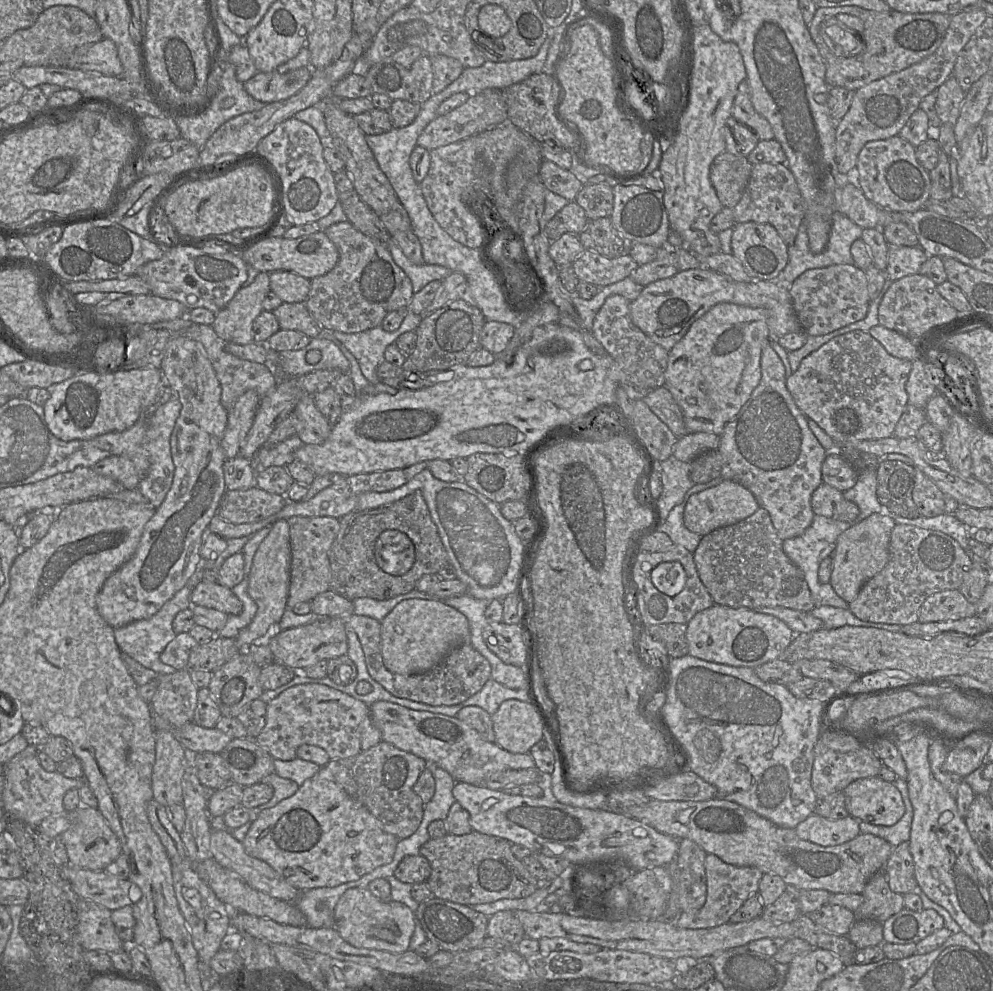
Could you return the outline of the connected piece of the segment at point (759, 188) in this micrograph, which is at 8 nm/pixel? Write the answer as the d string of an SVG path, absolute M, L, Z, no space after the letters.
M759 163L753 165L745 191L733 207L734 222L736 224L745 222L770 224L777 230L785 244L791 246L804 216L804 200L787 164Z

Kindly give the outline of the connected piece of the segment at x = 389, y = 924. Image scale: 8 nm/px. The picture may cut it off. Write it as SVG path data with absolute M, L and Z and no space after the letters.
M348 889L334 909L334 928L341 937L357 948L402 953L409 950L416 925L415 913L404 903L376 898L369 889Z

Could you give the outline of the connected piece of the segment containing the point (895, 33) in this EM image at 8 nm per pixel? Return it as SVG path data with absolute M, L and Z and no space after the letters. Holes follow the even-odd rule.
M860 6L818 7L808 29L812 40L826 66L825 81L830 87L841 86L857 90L872 81L889 74L899 72L934 53L943 41L950 23L951 15L942 13L906 13L890 10L877 12ZM838 14L849 14L860 18L864 31L858 37L857 46L861 51L855 55L847 54L851 42L842 47L843 55L835 55L821 36L823 22L835 18Z

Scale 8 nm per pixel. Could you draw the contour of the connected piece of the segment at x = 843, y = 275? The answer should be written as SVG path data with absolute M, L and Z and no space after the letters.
M831 265L803 272L789 288L797 319L806 335L821 336L863 320L869 309L865 271L852 265Z

